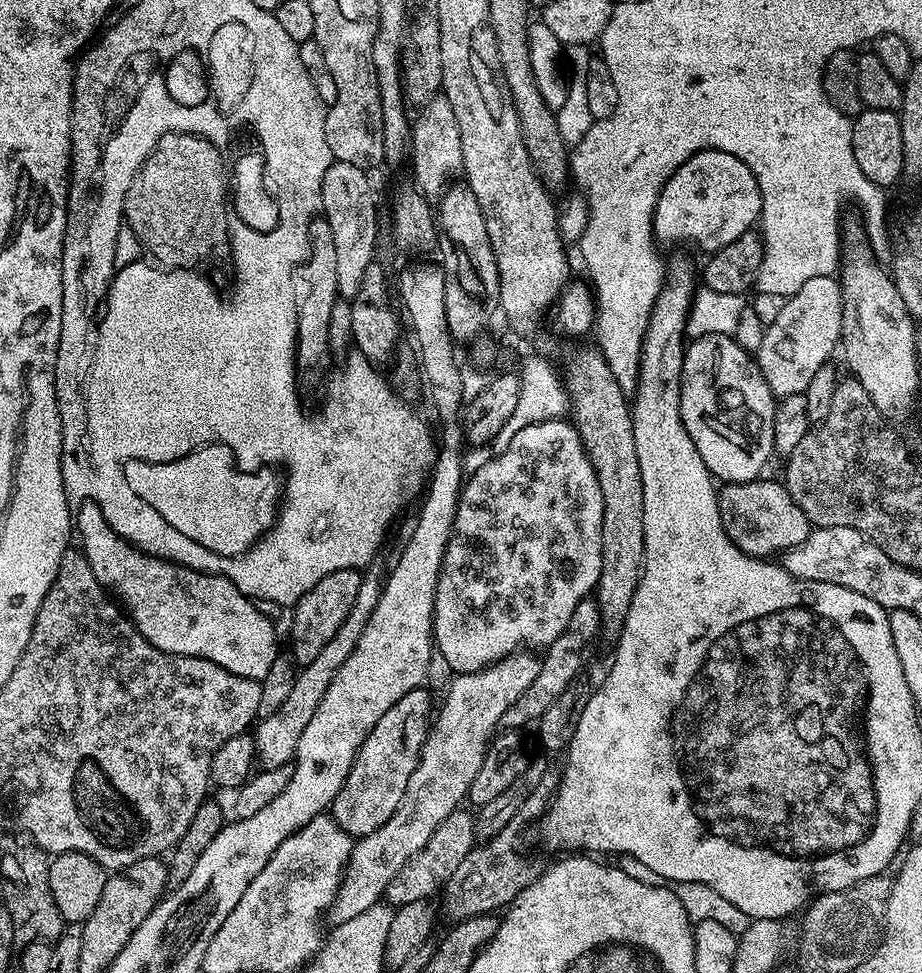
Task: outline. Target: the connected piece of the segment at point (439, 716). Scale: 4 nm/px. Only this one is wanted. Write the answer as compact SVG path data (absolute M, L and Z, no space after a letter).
M528 650L513 652L497 664L477 672L453 675L452 683L443 693L444 705L439 705L422 746L418 766L406 782L406 794L398 802L398 810L374 834L359 837L353 843L348 866L334 902L326 916L333 925L350 922L362 910L385 899L390 882L430 842L430 834L450 818L467 801L470 782L478 775L484 754L493 736L497 735L504 715L526 694L530 682L538 678L541 657Z

